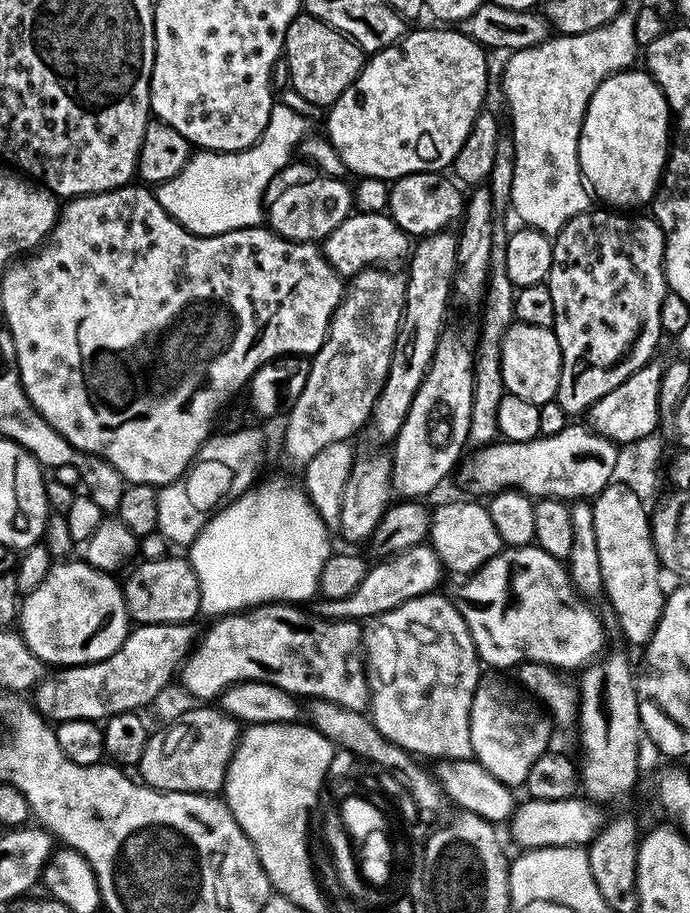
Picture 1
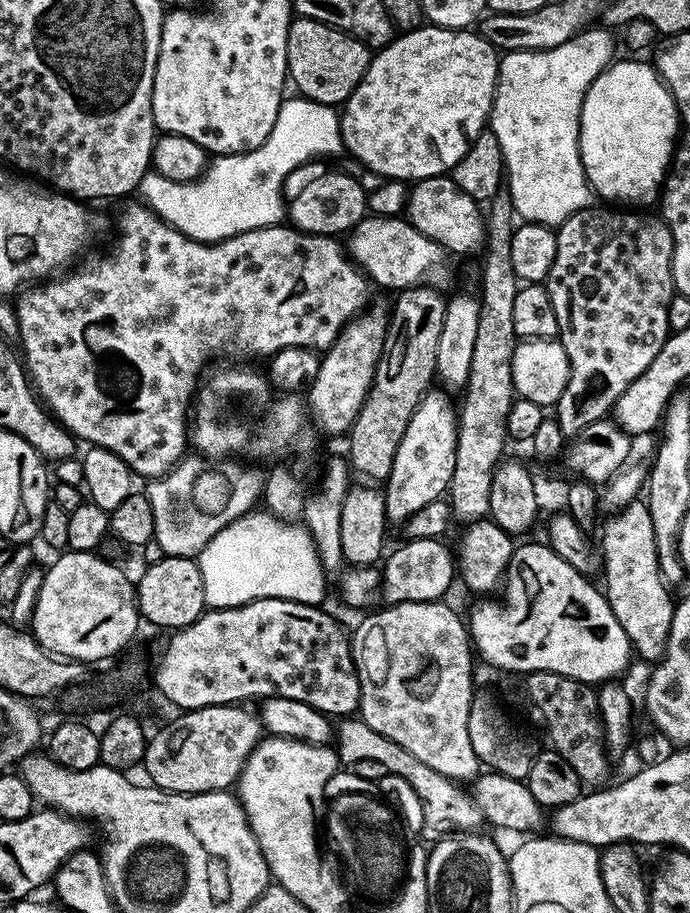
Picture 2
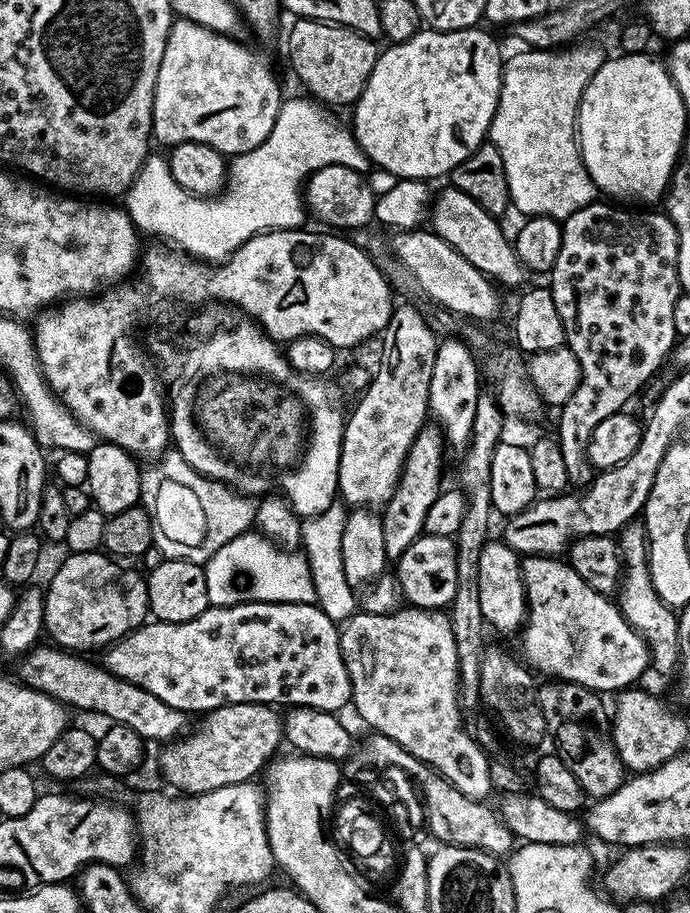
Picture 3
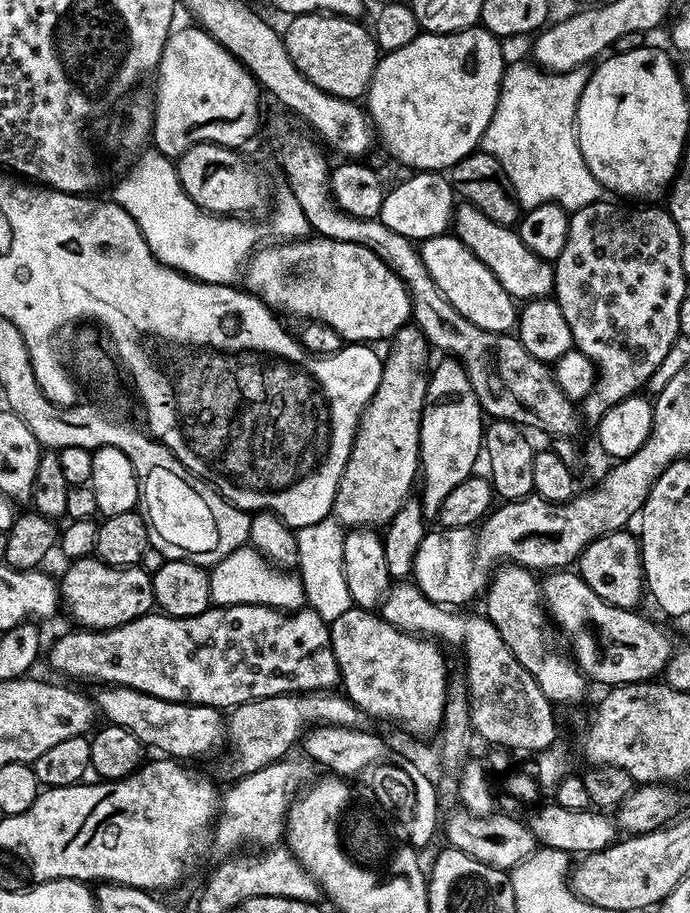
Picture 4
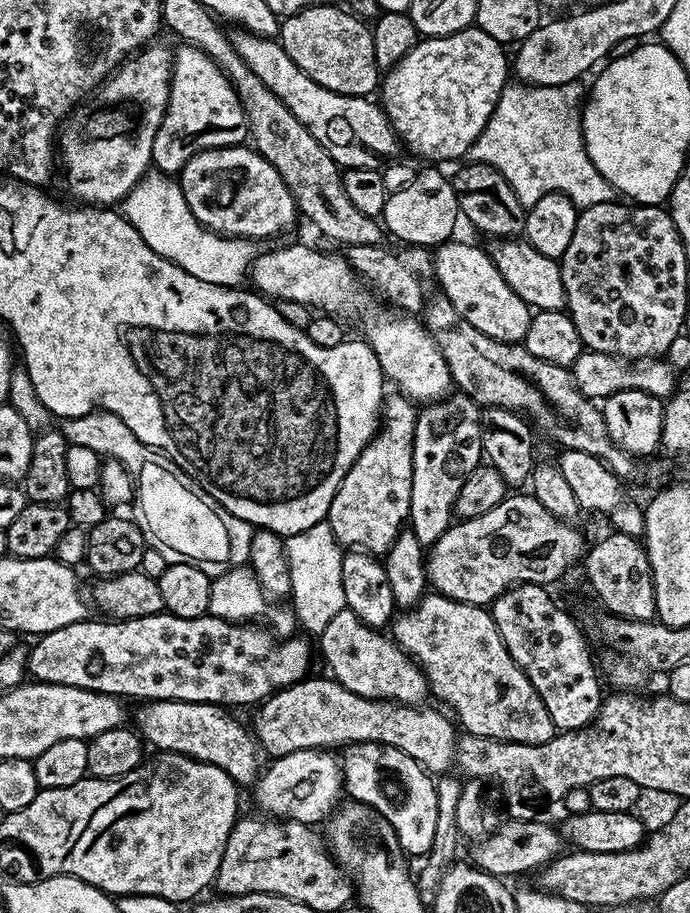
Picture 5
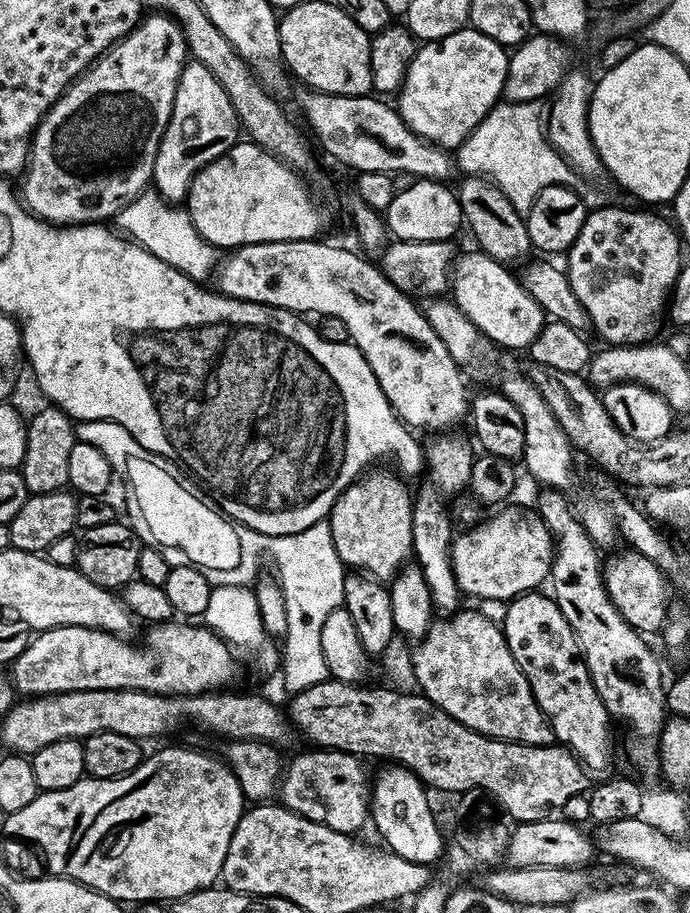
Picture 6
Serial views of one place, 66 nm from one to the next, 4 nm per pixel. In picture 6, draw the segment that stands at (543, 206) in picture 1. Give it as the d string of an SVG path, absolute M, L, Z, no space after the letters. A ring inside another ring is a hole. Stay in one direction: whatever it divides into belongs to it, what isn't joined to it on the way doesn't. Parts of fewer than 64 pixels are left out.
M498 102L488 112L488 117L482 121L471 134L463 140L459 148L454 152L454 164L461 173L469 176L484 176L510 198L510 206L518 210L518 214L527 217L530 206L546 190L546 186L566 184L569 186L577 183L576 171L568 165L558 154L558 150L552 146L546 135L545 125L542 123L542 112L539 112L535 103L514 104L511 102Z

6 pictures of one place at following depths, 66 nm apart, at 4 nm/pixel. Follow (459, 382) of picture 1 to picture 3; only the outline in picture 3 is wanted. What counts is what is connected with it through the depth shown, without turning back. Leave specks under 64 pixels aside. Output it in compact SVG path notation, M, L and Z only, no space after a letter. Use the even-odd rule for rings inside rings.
M426 426L416 437L406 454L404 469L400 475L398 486L394 490L392 497L387 504L383 505L380 521L382 522L382 539L386 545L386 554L389 561L395 562L400 559L406 550L424 532L426 514L430 506L439 498L442 491L440 485L440 475L444 472L444 433L439 427Z

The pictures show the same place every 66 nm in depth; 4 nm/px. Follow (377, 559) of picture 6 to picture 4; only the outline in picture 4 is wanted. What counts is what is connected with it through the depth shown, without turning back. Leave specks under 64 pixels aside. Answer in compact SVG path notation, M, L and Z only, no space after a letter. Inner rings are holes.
M415 326L398 329L390 344L392 353L383 357L384 369L378 390L374 390L360 415L350 458L342 470L332 503L331 515L348 530L383 529L410 498L418 480L420 423L428 389L426 369L429 367L430 345Z

